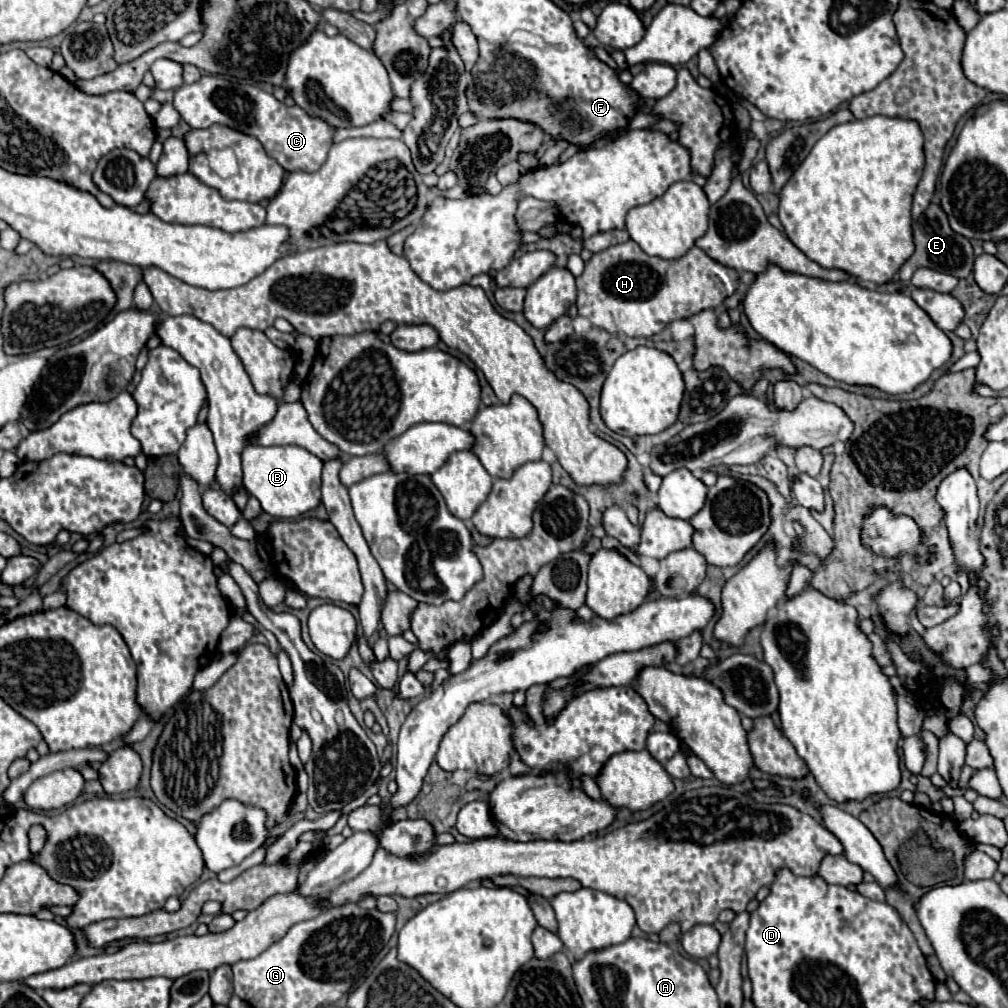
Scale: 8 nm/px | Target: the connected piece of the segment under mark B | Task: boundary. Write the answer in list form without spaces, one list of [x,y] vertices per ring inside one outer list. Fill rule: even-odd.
[[[248,445],[242,451],[242,469],[244,469],[244,489],[254,495],[262,509],[276,519],[300,517],[316,509],[322,501],[322,465],[324,461],[312,455],[310,451],[298,445],[286,447],[262,447]]]

